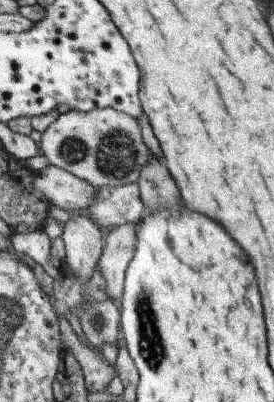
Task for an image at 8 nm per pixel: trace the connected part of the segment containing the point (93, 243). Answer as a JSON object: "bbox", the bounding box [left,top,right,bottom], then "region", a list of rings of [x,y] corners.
{"bbox":[63,215,104,283],"region":[[[76,215],[63,226],[65,264],[81,283],[87,283],[104,248],[102,232],[92,217]]]}

